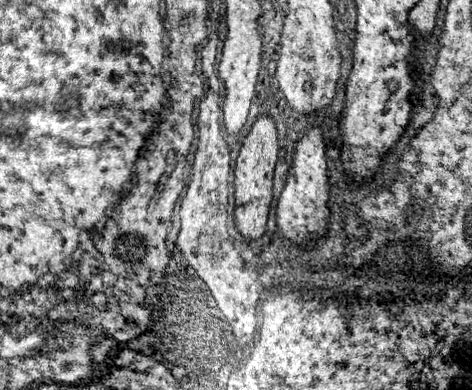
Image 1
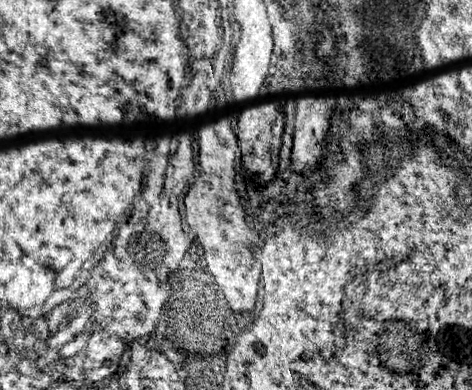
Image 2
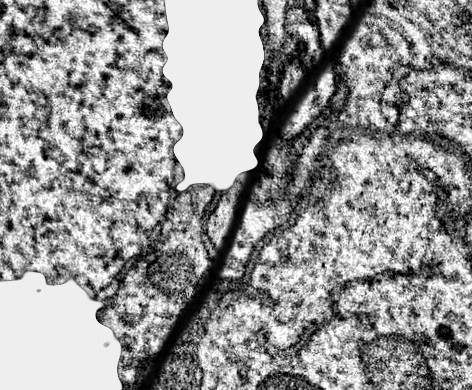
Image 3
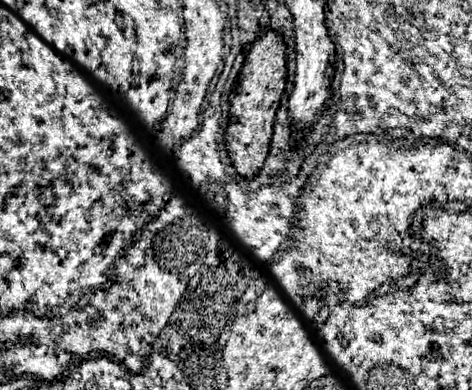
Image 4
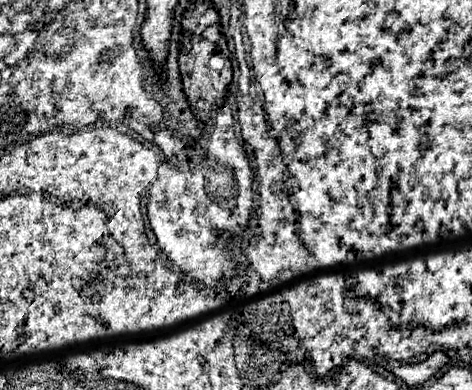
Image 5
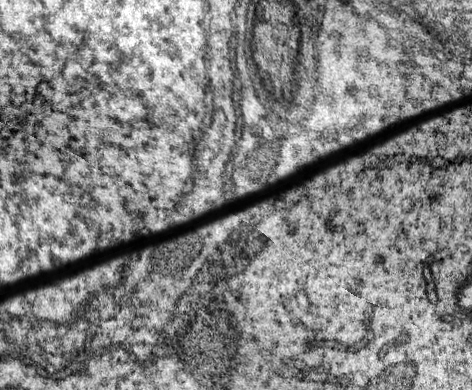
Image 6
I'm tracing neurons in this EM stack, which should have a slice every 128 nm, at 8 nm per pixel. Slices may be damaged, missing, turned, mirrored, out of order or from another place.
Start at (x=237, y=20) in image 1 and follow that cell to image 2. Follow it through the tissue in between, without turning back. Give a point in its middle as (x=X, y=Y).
(x=250, y=69)

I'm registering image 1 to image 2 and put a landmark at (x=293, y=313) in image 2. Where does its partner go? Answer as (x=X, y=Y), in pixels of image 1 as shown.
(x=298, y=336)

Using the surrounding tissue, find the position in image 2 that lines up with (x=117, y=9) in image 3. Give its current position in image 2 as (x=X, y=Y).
(x=100, y=41)

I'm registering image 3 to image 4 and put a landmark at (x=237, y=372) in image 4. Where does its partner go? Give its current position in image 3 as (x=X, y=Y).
(x=210, y=365)

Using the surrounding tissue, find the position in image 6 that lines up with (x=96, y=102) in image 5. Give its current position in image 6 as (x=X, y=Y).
(x=392, y=106)

